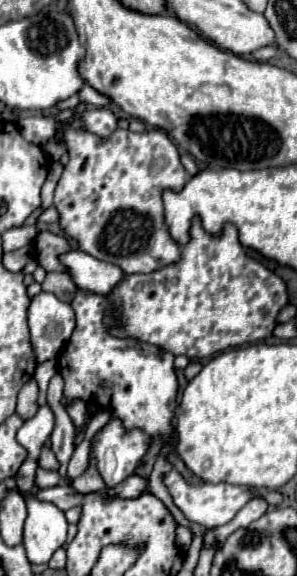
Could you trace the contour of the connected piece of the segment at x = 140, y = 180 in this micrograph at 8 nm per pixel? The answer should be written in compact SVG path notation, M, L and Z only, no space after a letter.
M66 129L64 143L68 147L70 161L62 171L62 177L54 191L54 207L60 215L58 223L64 237L78 243L78 249L112 265L118 265L124 273L150 273L162 265L174 263L180 257L180 245L172 239L164 223L162 193L166 189L178 193L188 181L188 173L180 163L180 153L170 137L160 129L148 129L148 133L134 133L130 129L116 129L104 143L96 135Z

